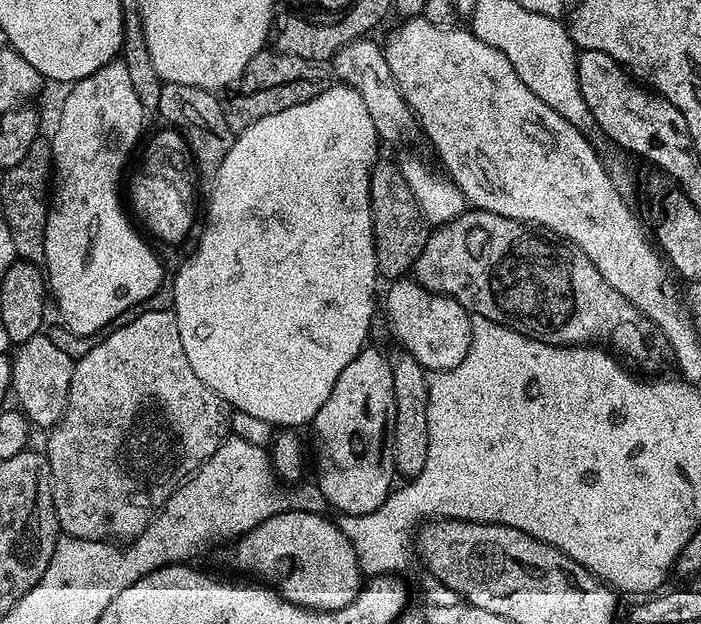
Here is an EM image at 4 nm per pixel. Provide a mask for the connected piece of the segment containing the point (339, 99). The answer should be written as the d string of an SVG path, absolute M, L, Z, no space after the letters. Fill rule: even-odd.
M339 82L333 83L333 85L333 88L332 85L325 87L323 92L320 92L314 98L310 98L304 104L290 106L286 110L278 110L278 114L270 114L266 118L258 118L250 127L245 128L243 132L233 139L231 150L220 161L220 169L218 169L214 179L211 181L211 184L213 184L212 193L208 196L208 221L204 224L204 233L200 236L200 245L197 246L196 253L181 266L180 273L176 276L176 281L171 281L170 284L172 308L176 313L176 321L178 322L178 334L182 334L182 350L186 350L186 362L190 362L190 367L193 368L194 374L198 374L198 378L202 378L202 382L206 382L206 386L210 386L212 393L220 397L221 401L229 409L250 414L250 418L262 418L262 422L273 426L281 424L279 427L284 430L299 429L299 424L304 424L304 426L311 425L312 419L318 414L318 410L322 410L322 402L326 402L326 398L330 398L330 390L334 390L334 382L338 382L338 374L342 374L342 370L346 370L346 366L350 366L350 362L354 362L357 354L369 343L368 331L372 328L372 315L375 314L376 308L378 312L378 296L376 300L378 273L376 270L374 230L372 229L372 169L378 163L376 151L382 147L382 144L376 135L374 122L370 119L370 114L366 110L366 102L362 102L362 98L358 95L358 90Z

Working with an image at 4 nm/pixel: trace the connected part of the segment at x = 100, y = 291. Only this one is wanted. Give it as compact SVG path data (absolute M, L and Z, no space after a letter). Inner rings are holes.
M120 58L76 81L67 92L68 97L60 108L56 133L50 136L54 191L50 196L48 223L44 227L46 284L64 319L61 320L63 327L79 336L96 336L115 325L123 312L146 302L146 298L153 296L165 283L164 268L159 258L132 229L120 205L120 171L132 147L141 143L140 131L144 128L146 113L138 94L134 94L134 86L130 86L130 70Z

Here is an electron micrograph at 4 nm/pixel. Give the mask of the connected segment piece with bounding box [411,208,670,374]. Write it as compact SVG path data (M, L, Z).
M472 208L448 224L439 225L429 235L422 254L418 254L411 275L426 290L454 298L454 302L461 304L469 314L504 324L523 336L547 344L607 346L633 369L650 372L644 374L659 373L659 368L669 363L670 352L663 339L651 340L654 336L652 321L647 320L629 300L622 298L622 294L618 294L602 274L598 274L594 262L590 262L580 248L567 240L553 238L531 224L502 218L502 214Z

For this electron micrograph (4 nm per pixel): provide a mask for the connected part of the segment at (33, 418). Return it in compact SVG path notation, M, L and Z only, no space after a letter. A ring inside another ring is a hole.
M39 334L29 338L15 349L16 357L12 360L12 392L16 395L19 411L33 425L43 430L51 430L64 417L66 402L70 394L70 378L76 365L73 357L67 356L63 350L54 346L47 334Z

